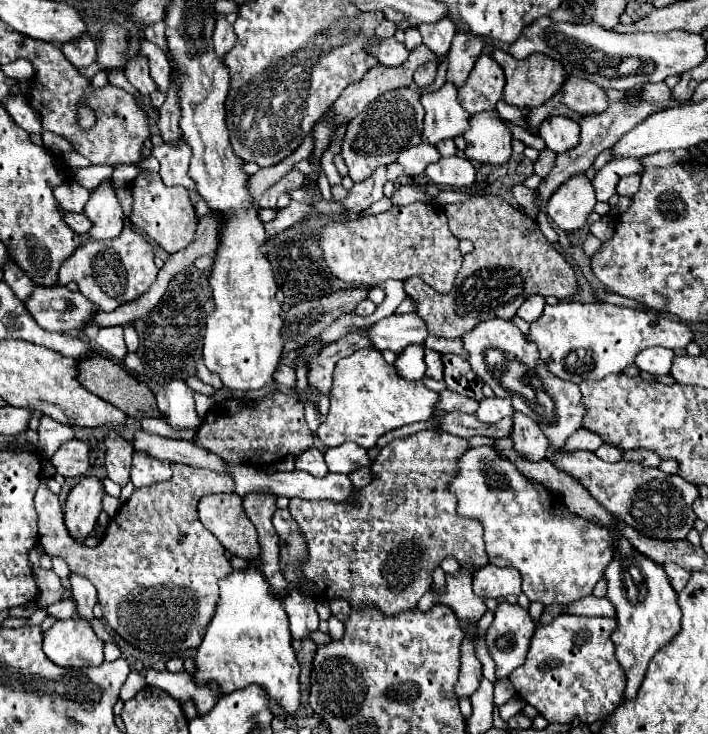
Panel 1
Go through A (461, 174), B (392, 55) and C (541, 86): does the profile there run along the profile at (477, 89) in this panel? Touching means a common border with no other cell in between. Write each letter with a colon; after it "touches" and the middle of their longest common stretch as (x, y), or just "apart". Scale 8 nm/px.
A: apart
B: apart
C: touches (501, 69)

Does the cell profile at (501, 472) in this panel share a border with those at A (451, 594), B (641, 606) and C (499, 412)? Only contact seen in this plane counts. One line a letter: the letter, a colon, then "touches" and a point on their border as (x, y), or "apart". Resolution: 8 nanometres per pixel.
A: apart
B: touches (613, 554)
C: apart

